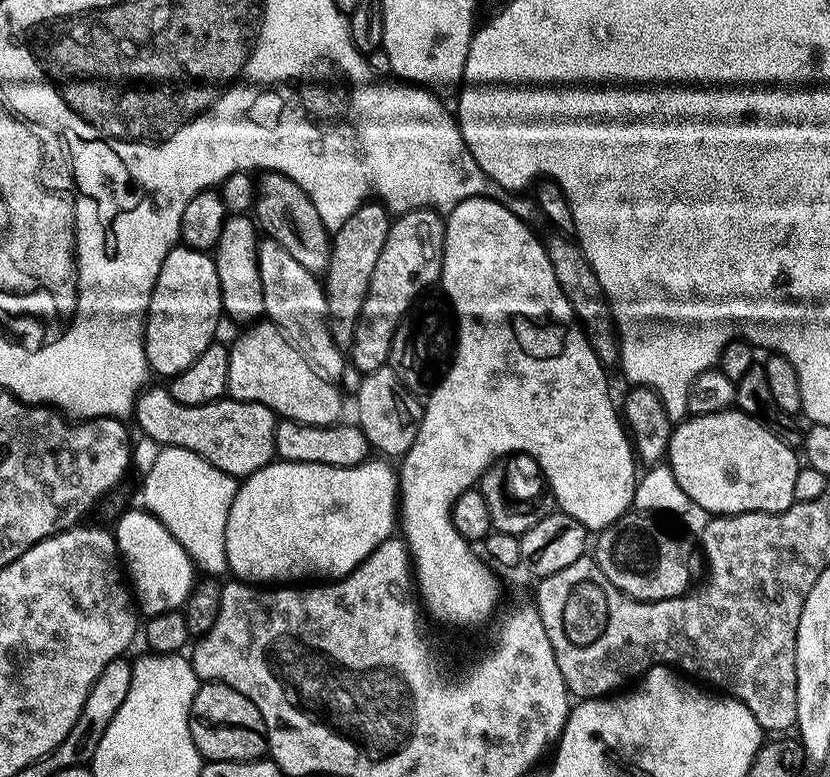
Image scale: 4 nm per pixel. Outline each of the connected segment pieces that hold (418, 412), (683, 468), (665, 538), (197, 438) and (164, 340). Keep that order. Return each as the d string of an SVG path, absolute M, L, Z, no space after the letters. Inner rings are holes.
M392 368L367 373L358 390L358 426L367 436L369 445L395 460L409 455L418 440L418 430L423 420L423 405L401 382Z
M733 410L709 416L694 416L679 425L672 433L666 457L670 471L685 497L713 517L741 516L751 512L778 514L790 510L795 500L795 486L802 469L797 449L786 446L766 426L754 422L745 412Z
M629 514L619 524L599 533L594 544L596 565L622 594L638 602L666 602L689 595L705 575L706 561L701 549L688 540L679 540L660 528L644 524L645 517Z
M152 386L141 391L134 409L134 420L154 443L164 448L190 450L198 454L198 458L206 458L210 466L222 470L227 476L247 478L277 459L278 417L264 404L225 398L210 406L182 406L174 402L167 387Z
M177 246L166 258L162 266L162 274L158 274L158 286L154 286L154 294L148 311L148 325L144 331L146 342L146 358L148 367L165 378L182 374L182 370L190 370L202 354L217 339L216 331L220 328L220 320L224 316L224 303L222 302L222 286L218 282L216 261L207 252L199 252L193 248Z

